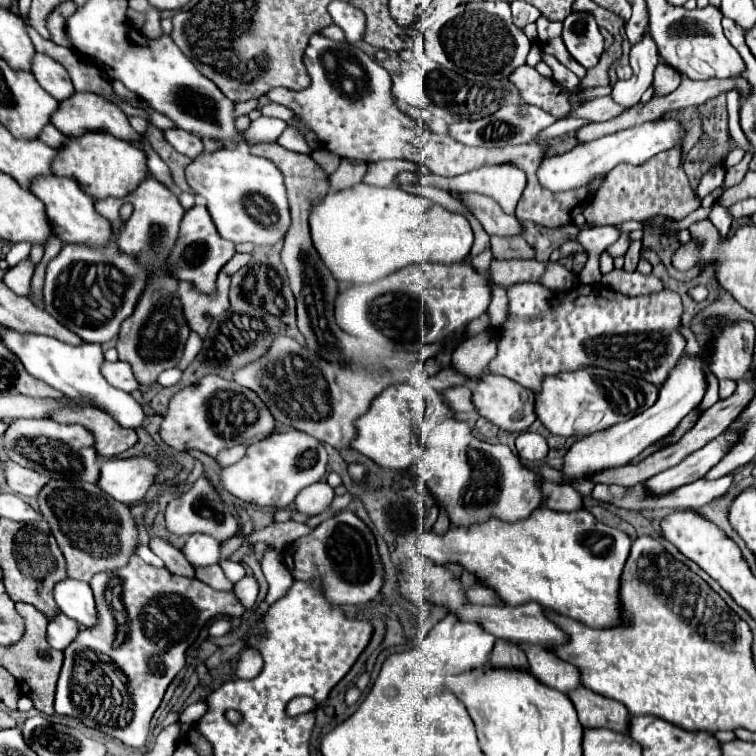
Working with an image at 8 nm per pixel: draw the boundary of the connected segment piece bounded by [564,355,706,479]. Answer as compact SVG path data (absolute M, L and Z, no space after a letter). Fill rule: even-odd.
M704 355L702 361L682 357L678 361L676 369L666 379L666 383L660 387L658 401L650 409L646 409L644 413L632 417L630 421L618 423L616 427L592 433L592 435L576 441L564 457L564 473L572 479L588 479L596 471L602 471L602 469L608 469L608 467L628 465L648 445L652 445L658 439L666 437L680 423L680 419L686 417L704 397L704 393L706 393L706 375L702 371L702 365L706 365L706 355Z

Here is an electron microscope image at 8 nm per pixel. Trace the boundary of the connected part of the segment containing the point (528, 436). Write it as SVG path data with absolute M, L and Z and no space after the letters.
M532 431L520 433L516 437L516 449L518 449L518 455L528 463L542 461L546 457L546 453L548 453L546 439L542 435L538 435L538 433L532 433Z

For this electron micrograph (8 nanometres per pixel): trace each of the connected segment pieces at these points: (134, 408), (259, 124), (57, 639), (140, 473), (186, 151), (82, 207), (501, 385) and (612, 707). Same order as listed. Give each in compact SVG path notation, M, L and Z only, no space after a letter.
M8 327L2 331L2 339L8 345L8 349L20 357L20 361L24 363L24 367L30 375L46 381L54 389L62 391L66 397L84 399L84 401L90 401L90 403L102 407L122 427L136 429L136 427L144 425L146 413L140 407L140 403L130 393L110 387L110 383L102 377L100 367L104 363L104 355L102 355L102 347L98 343L82 343L80 347L72 347L68 343L60 343L58 339L52 339L46 335L22 335Z
M260 117L254 123L250 123L248 131L244 131L242 137L244 139L250 139L254 143L260 143L260 141L276 141L284 129L286 129L286 123L282 119Z
M60 613L60 615L56 615L54 621L48 623L48 643L54 649L64 651L68 647L68 643L72 643L78 637L78 631L80 631L80 625Z
M128 457L128 459L110 459L102 465L100 487L112 499L138 505L146 491L156 483L160 467L150 457Z
M168 129L168 131L164 131L164 137L170 141L170 145L178 153L182 153L190 159L196 159L196 155L200 155L204 151L204 145L202 145L200 137L196 137L192 133L186 133L182 129Z
M46 175L46 179L36 179L30 191L44 203L46 217L52 225L52 233L60 237L62 243L86 243L86 245L104 245L110 239L110 221L96 213L94 199L80 191L74 179L62 179L58 175Z
M488 373L484 377L480 377L476 381L476 385L472 387L472 403L478 411L480 417L488 419L490 423L498 425L500 429L504 431L526 431L534 419L536 419L536 413L534 413L534 393L502 375L494 375L494 373Z
M576 687L568 697L574 701L582 727L608 727L620 733L628 731L630 715L622 703L606 699L586 687Z

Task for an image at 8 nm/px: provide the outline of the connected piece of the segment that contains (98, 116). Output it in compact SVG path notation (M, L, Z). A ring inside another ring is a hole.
M74 91L74 95L70 99L66 99L66 103L60 103L58 105L58 111L54 111L50 123L62 131L64 135L68 137L80 137L84 133L90 133L90 131L106 131L118 139L124 139L124 141L140 141L142 137L130 127L128 123L128 117L122 113L122 109L114 103L110 103L108 99L104 99L102 95L96 95L96 93L80 93L80 91Z

